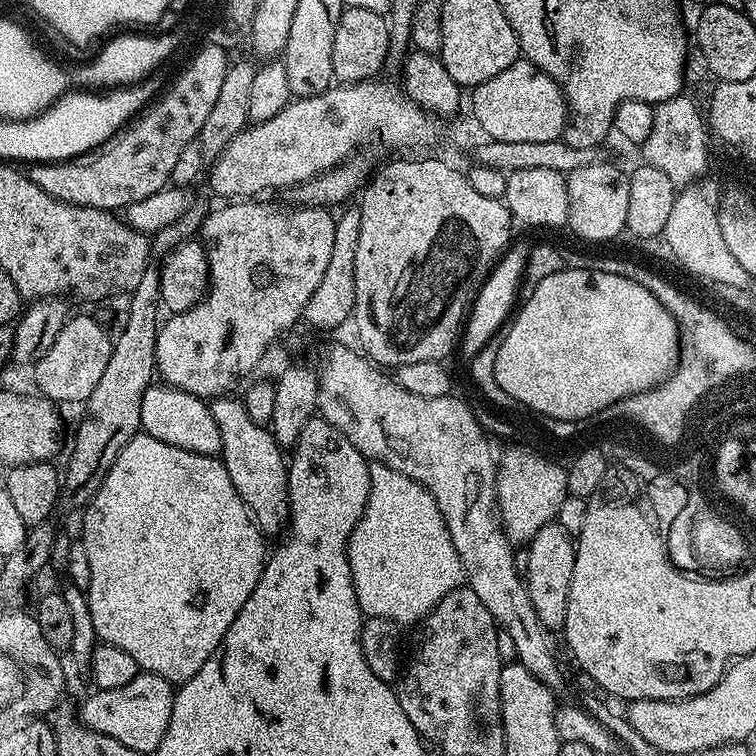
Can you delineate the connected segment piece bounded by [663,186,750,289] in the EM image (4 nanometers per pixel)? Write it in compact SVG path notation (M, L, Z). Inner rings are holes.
M684 186L677 191L674 210L670 210L670 218L666 222L663 234L672 241L670 253L692 276L701 276L704 280L713 280L716 286L726 285L747 289L750 277L742 266L738 266L738 258L730 254L726 242L722 238L722 226L718 226L718 208L699 192L699 187Z

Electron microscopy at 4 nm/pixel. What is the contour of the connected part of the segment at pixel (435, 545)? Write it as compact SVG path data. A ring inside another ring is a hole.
M373 463L370 474L370 494L362 518L354 526L348 539L348 561L361 613L365 617L386 618L398 626L419 625L430 615L434 606L455 588L465 583L462 558L454 550L448 523L442 518L432 495L414 478L390 470L390 466Z

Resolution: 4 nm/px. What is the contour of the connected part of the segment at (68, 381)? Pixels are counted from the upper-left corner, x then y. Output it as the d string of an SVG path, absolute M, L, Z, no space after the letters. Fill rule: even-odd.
M73 315L54 338L54 346L50 346L50 350L46 350L46 354L36 361L35 391L60 406L83 405L90 394L94 394L94 386L98 386L98 381L102 379L106 362L110 362L112 341L113 337L104 333L103 326L94 317Z

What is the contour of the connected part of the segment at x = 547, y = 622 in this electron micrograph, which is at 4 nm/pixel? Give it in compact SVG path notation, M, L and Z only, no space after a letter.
M558 523L547 524L534 534L534 538L527 541L526 547L529 552L529 570L526 573L526 583L530 602L534 602L534 614L538 614L538 622L549 630L563 629L566 618L566 606L570 598L570 582L574 562L578 558L576 540L573 533L565 530Z

